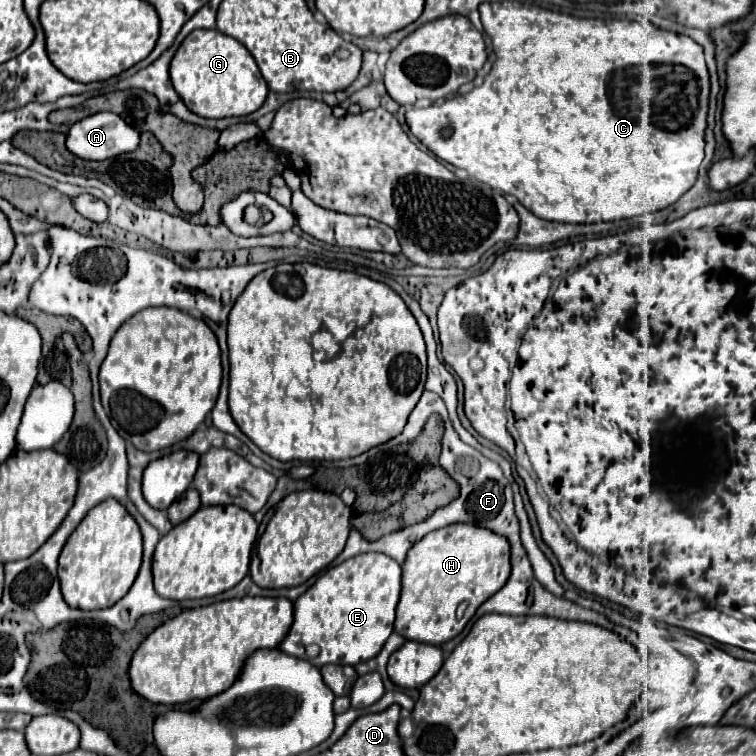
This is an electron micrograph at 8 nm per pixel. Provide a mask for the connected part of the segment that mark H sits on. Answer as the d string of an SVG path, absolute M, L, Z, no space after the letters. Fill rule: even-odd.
M467 523L437 529L417 541L403 563L395 633L409 641L429 645L441 645L457 637L479 605L507 583L511 573L509 555L511 547L505 537ZM461 601L469 601L469 607L465 615L457 619L455 609Z

